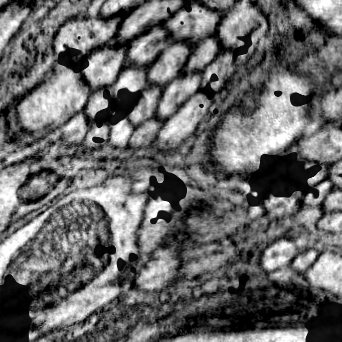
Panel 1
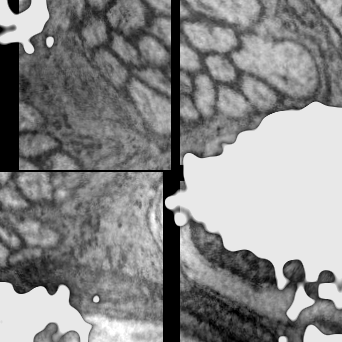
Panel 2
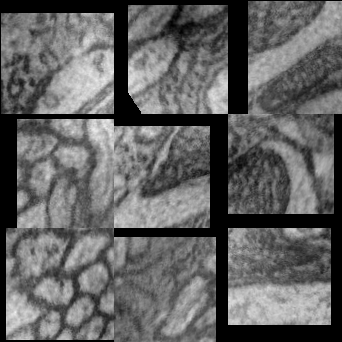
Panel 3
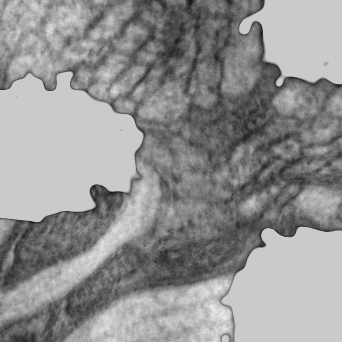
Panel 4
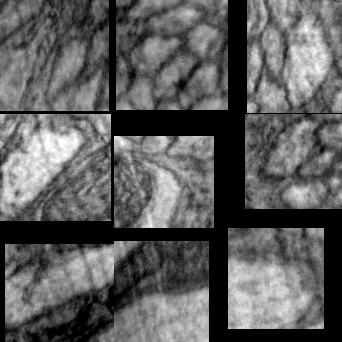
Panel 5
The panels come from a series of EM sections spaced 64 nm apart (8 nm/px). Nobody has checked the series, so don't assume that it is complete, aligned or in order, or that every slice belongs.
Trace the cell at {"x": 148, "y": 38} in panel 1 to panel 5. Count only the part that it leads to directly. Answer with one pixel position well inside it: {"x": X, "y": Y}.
{"x": 174, "y": 21}

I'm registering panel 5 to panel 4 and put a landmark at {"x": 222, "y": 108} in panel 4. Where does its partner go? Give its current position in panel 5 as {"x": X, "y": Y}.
{"x": 289, "y": 105}

